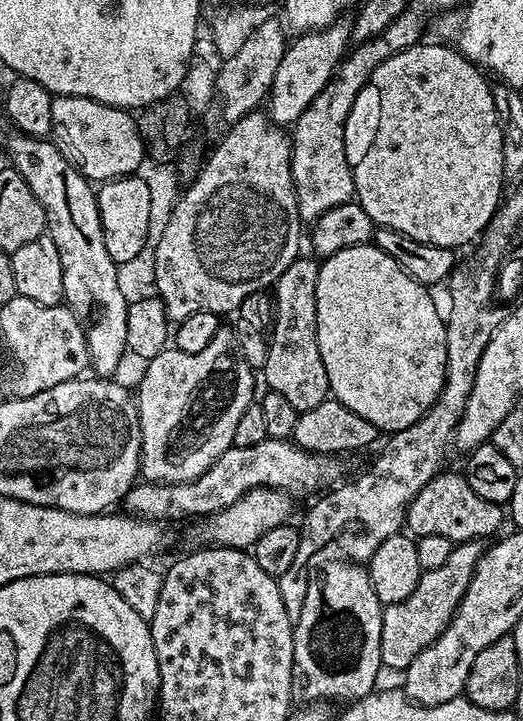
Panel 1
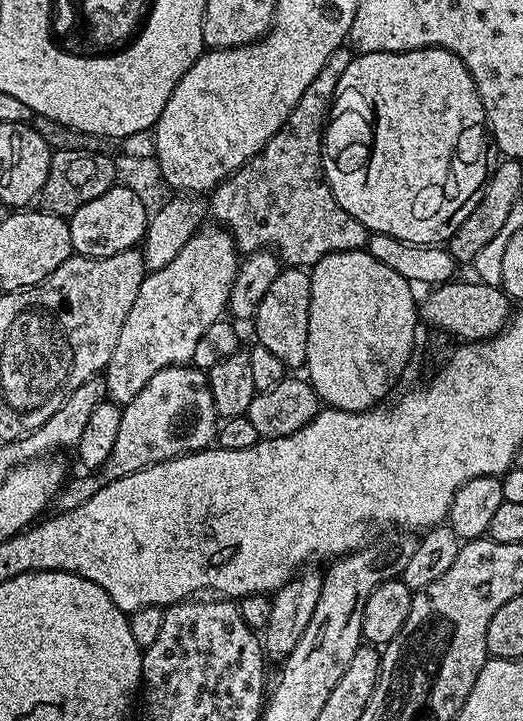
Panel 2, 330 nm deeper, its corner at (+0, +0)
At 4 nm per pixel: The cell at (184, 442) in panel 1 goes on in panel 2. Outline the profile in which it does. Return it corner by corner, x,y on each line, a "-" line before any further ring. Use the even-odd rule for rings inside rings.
182,364
162,370
150,378
150,382
129,404
123,405
118,439
114,442
110,458
98,469
98,474
84,474
88,476
81,480
69,479
56,497
55,507
61,512
74,510
82,506
86,498
94,498
105,482
117,480
120,476
154,466
158,462
200,452
209,447
217,436
218,417
207,371

